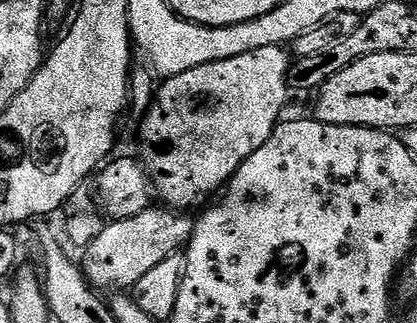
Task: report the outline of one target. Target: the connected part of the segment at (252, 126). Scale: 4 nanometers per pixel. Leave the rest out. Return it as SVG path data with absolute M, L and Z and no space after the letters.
M286 47L252 49L252 53L240 53L240 57L228 57L228 61L212 61L208 65L196 65L188 73L171 75L157 88L150 108L142 119L142 155L146 174L157 198L170 209L190 209L202 203L214 190L225 188L240 165L272 137L283 118L286 98L292 95L288 86L292 55Z

